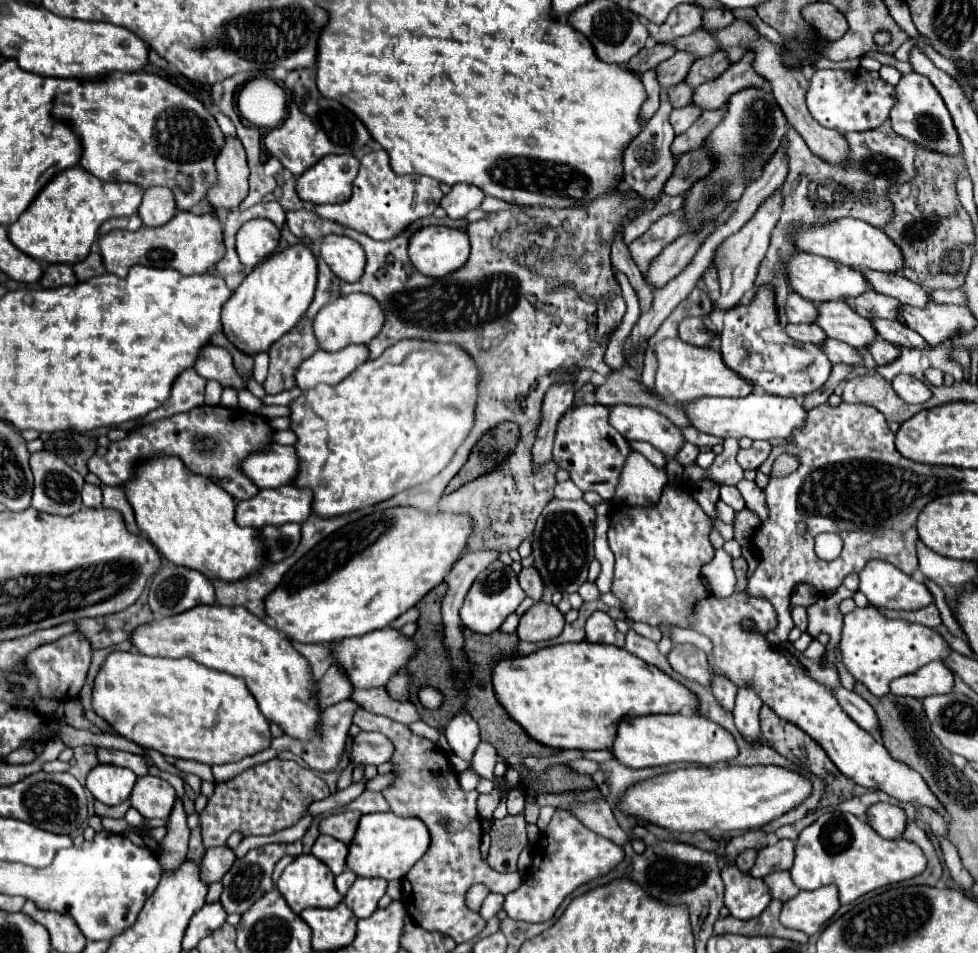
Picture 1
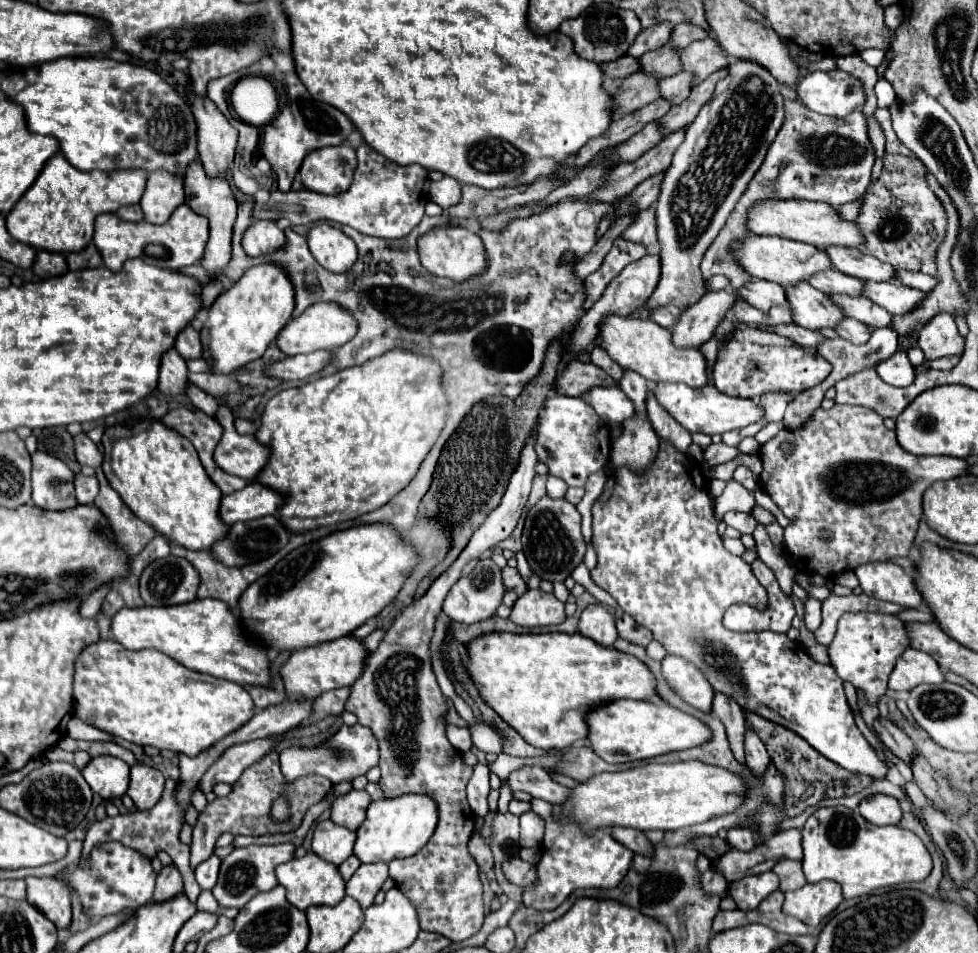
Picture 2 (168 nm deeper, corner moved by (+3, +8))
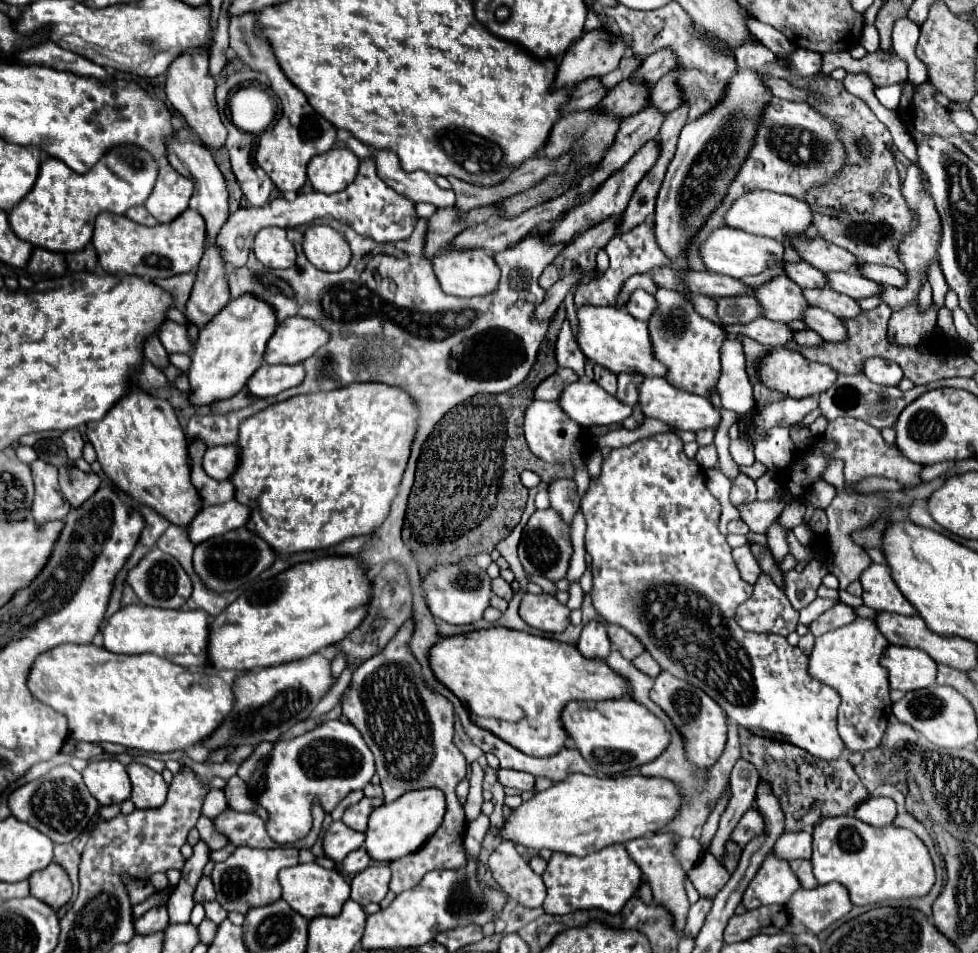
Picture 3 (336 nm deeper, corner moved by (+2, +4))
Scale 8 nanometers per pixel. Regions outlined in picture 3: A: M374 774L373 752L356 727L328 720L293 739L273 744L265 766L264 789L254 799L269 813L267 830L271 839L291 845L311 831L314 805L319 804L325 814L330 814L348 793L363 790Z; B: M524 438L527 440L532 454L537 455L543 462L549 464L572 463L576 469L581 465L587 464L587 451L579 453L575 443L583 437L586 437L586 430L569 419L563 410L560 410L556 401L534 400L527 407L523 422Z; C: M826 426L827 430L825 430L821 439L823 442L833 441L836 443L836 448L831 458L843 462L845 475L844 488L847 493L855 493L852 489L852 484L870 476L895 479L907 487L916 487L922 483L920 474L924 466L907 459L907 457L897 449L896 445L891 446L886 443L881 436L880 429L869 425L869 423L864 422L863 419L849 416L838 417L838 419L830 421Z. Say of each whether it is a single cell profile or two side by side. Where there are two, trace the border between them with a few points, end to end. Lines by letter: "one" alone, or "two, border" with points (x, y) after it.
A: one
B: one
C: one

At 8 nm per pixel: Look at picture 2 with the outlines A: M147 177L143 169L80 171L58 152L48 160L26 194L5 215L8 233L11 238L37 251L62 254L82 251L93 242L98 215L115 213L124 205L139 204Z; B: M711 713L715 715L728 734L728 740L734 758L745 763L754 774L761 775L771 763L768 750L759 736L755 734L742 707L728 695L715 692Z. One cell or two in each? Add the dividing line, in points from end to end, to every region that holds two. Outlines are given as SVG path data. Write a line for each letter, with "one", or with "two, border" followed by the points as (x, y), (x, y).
A: one
B: two, border (746, 717), (744, 719), (743, 739), (745, 762)

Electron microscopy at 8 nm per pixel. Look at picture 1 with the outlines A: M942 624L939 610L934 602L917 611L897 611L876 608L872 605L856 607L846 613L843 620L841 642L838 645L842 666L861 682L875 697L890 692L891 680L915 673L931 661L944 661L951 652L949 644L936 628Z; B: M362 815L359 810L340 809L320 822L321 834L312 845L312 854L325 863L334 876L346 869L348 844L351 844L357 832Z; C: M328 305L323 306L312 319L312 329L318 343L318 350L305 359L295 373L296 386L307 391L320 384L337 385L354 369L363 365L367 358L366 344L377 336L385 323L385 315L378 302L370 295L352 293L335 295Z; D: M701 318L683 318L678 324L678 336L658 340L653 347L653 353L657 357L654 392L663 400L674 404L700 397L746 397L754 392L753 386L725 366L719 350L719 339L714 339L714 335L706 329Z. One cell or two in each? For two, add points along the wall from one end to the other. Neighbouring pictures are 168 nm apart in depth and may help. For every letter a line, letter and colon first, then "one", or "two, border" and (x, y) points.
A: two, border (879, 609), (883, 615), (888, 617), (921, 623), (935, 629)
B: two, border (321, 834), (329, 834), (347, 844)
C: two, border (365, 345), (348, 344), (333, 352), (318, 349)
D: two, border (677, 338), (695, 345), (714, 345), (718, 347)

